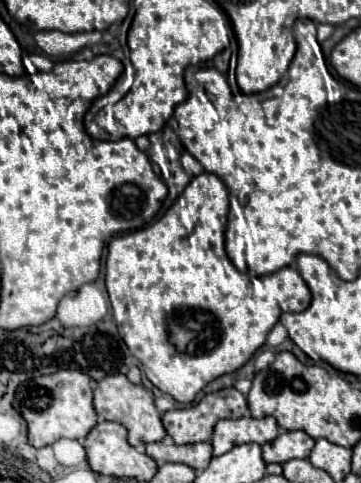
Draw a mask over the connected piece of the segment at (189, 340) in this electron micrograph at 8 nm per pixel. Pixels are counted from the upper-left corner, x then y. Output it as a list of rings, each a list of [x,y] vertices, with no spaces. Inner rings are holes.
[[[204,171],[198,177],[192,177],[188,187],[182,191],[182,195],[174,201],[174,205],[156,223],[152,223],[144,229],[130,231],[128,235],[126,233],[118,235],[108,243],[108,257],[105,261],[105,284],[108,287],[108,296],[110,303],[112,303],[112,311],[114,311],[114,319],[118,323],[120,335],[122,335],[124,343],[128,345],[130,353],[142,363],[146,377],[152,381],[152,385],[158,387],[162,393],[168,393],[170,397],[174,397],[178,403],[184,403],[184,405],[192,403],[194,397],[198,395],[198,391],[202,391],[216,377],[220,377],[224,373],[234,373],[236,369],[240,369],[256,353],[256,349],[260,349],[264,345],[268,331],[278,323],[278,317],[282,315],[282,311],[304,311],[310,305],[310,289],[294,267],[284,267],[284,269],[266,276],[249,277],[232,265],[232,261],[228,259],[228,255],[224,251],[226,215],[228,215],[228,189],[226,189],[226,185],[222,183],[220,177]]]

